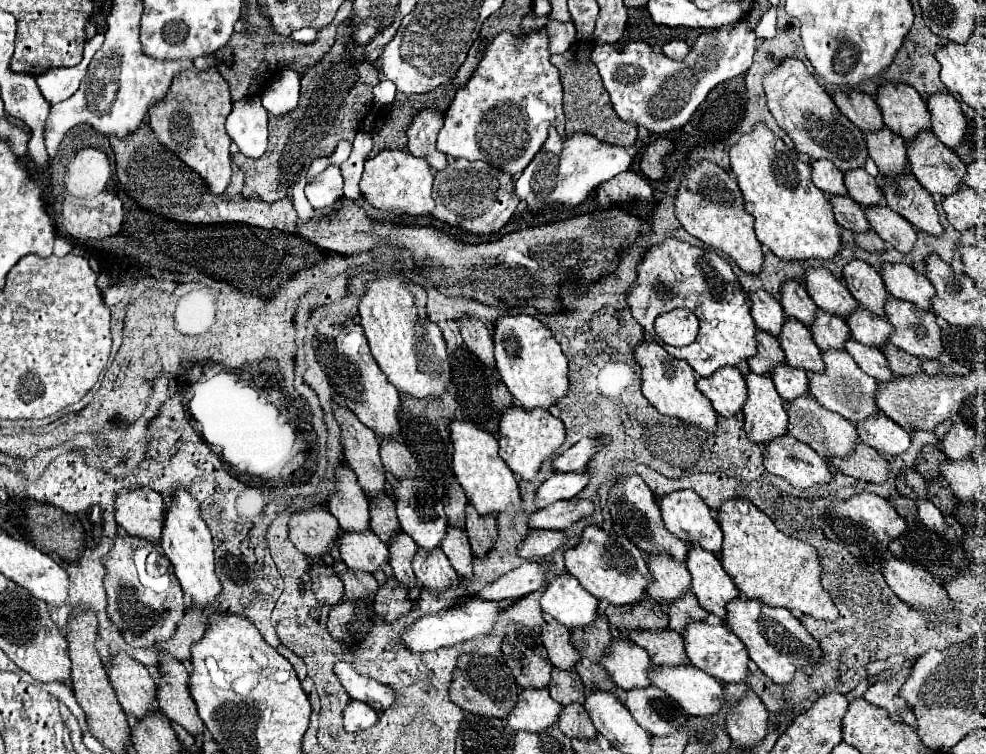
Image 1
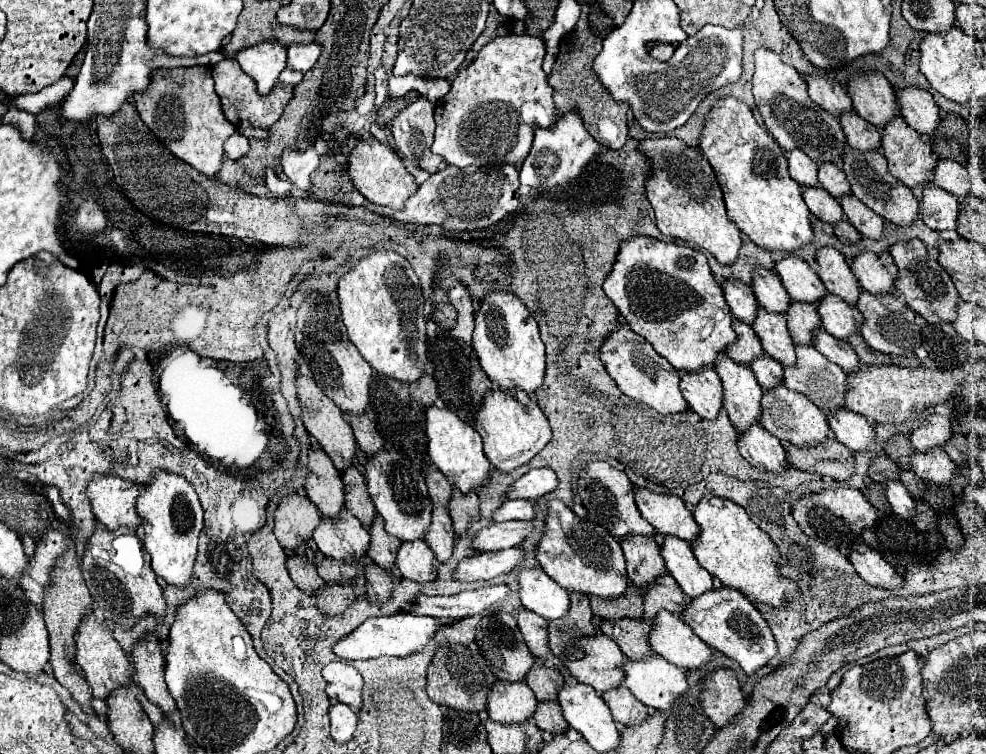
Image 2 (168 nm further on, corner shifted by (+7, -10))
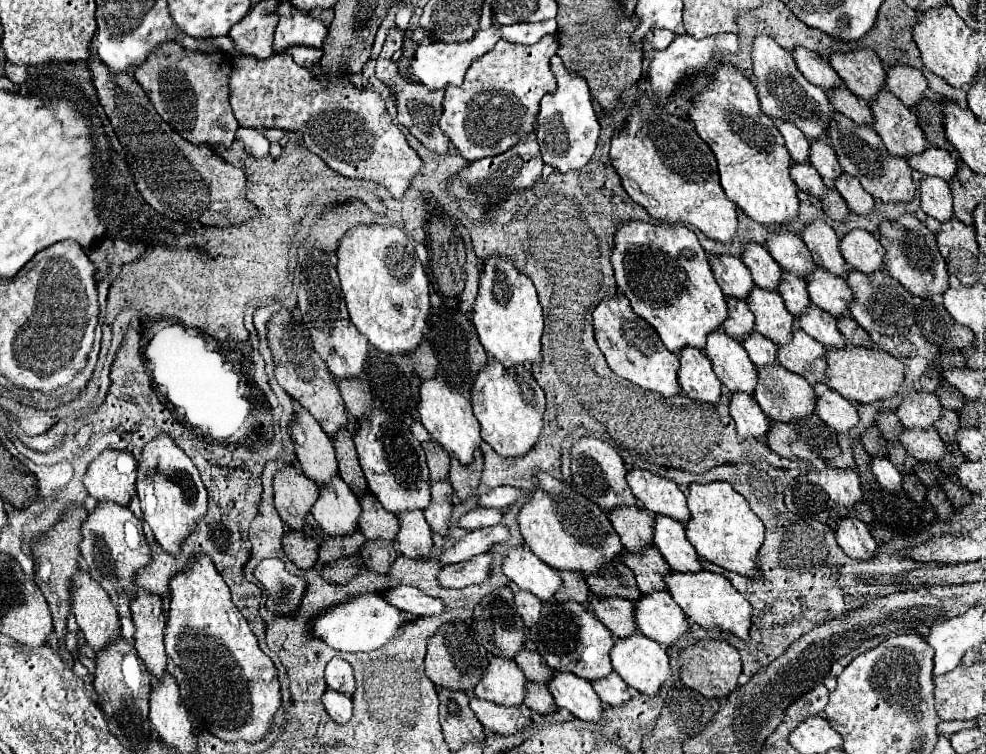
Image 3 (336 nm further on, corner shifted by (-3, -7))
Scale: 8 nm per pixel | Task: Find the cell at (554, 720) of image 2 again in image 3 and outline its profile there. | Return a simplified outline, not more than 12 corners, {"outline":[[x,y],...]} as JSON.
{"outline":[[527,683],[525,705],[539,715],[557,713],[545,683]]}

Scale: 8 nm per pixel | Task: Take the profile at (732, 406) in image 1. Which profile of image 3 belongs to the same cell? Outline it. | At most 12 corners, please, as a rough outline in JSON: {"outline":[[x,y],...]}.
{"outline":[[683,349],[679,383],[689,399],[719,405],[709,357]]}

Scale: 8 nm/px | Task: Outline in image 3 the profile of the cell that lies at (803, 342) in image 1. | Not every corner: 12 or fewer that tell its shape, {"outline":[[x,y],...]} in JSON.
{"outline":[[753,287],[747,299],[755,329],[787,345],[793,315],[777,291]]}

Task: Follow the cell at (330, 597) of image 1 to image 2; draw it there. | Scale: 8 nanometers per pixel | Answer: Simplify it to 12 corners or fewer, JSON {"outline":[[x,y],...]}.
{"outline":[[287,556],[291,580],[307,594],[323,588],[307,556]]}

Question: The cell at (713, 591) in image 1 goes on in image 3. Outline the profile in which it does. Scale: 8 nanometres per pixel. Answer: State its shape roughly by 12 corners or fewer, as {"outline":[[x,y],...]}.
{"outline":[[657,515],[653,541],[673,571],[703,571],[683,523]]}

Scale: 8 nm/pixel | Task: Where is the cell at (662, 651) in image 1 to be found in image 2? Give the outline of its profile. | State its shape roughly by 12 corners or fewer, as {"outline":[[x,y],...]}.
{"outline":[[601,620],[625,656],[649,656],[649,622]]}

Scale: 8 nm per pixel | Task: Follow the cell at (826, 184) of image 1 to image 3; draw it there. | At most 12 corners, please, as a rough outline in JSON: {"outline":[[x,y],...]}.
{"outline":[[789,121],[779,131],[795,163],[809,163],[811,143]]}

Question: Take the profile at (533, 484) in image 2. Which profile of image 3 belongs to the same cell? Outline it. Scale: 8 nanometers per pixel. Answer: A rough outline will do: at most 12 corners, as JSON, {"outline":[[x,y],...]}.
{"outline":[[495,487],[481,495],[483,507],[505,507],[521,497],[523,489]]}

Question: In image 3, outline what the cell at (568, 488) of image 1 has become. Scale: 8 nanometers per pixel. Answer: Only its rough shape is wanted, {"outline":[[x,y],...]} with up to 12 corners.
{"outline":[[479,507],[461,517],[459,527],[469,531],[499,525],[503,509]]}

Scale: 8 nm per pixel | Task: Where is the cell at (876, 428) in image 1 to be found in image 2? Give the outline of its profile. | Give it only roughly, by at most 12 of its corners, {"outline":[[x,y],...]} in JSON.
{"outline":[[827,412],[835,438],[853,452],[869,450],[875,430],[861,414]]}

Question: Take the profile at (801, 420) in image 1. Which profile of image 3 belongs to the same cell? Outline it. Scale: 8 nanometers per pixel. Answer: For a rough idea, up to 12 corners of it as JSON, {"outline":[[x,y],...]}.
{"outline":[[781,365],[757,369],[755,401],[787,423],[815,413],[815,391]]}

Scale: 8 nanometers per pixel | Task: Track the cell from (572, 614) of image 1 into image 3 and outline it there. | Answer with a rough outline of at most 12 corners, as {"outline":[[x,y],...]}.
{"outline":[[527,547],[509,551],[503,573],[541,601],[563,587],[559,571]]}

